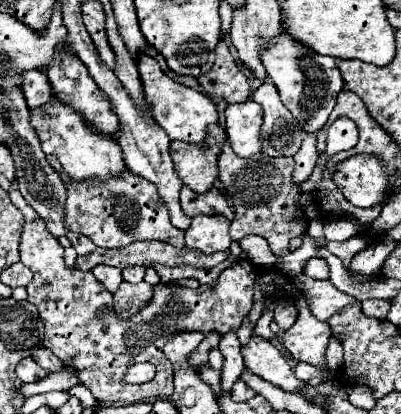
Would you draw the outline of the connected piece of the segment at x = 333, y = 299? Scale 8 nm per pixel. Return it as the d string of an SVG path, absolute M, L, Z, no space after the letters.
M303 273L293 277L293 281L297 283L297 287L301 287L301 291L305 291L305 297L309 299L311 313L319 321L329 321L341 309L357 303L355 297L341 293L331 281L317 281Z

